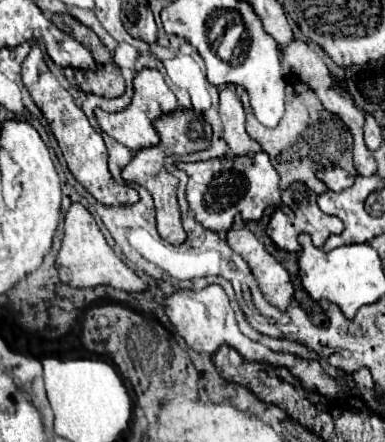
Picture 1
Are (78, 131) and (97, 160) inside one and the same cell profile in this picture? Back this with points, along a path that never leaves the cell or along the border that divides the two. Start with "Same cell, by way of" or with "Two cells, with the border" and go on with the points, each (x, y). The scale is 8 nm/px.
Same cell, by way of (87, 146)

